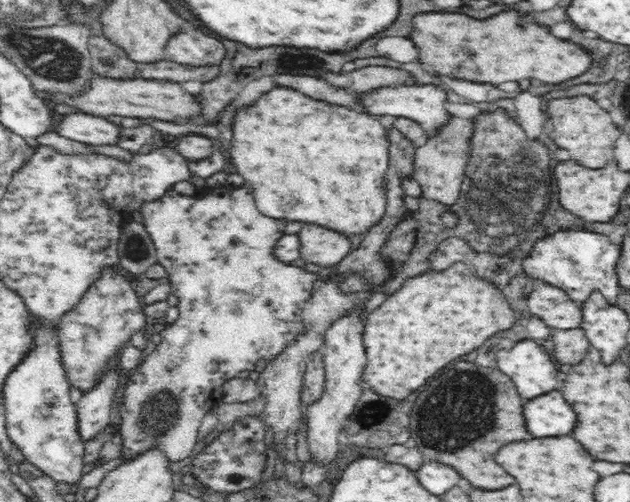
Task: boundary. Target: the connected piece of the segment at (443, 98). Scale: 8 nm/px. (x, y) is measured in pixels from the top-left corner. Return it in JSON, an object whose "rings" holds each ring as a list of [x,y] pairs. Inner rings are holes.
{"rings":[[[403,84],[400,86],[387,86],[375,88],[370,92],[359,95],[359,103],[363,105],[362,111],[371,116],[393,115],[397,118],[407,118],[424,127],[427,137],[433,136],[435,131],[446,124],[451,115],[444,110],[443,105],[447,102],[447,94],[443,88],[434,84]]]}

